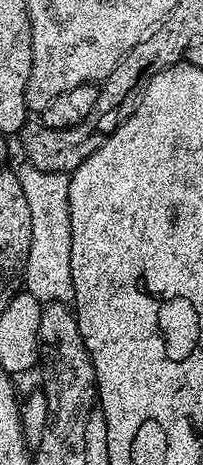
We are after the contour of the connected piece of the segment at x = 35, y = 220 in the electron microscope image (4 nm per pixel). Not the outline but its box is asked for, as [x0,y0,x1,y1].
[17,165,75,305]

